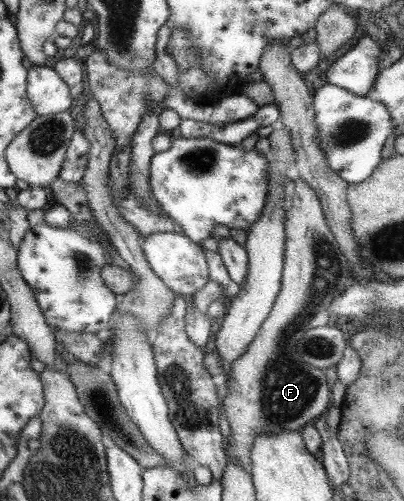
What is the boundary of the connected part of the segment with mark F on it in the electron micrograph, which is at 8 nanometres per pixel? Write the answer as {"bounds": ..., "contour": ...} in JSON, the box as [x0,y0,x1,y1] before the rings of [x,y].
{"bounds":[221,180,351,474],"contour":[[[304,180],[290,185],[283,220],[286,237],[281,282],[275,303],[262,321],[246,350],[231,363],[226,374],[229,390],[221,399],[229,424],[224,440],[225,453],[236,459],[249,474],[249,450],[258,434],[300,431],[311,418],[322,415],[330,406],[331,395],[324,370],[302,362],[294,343],[307,331],[326,325],[327,304],[351,286],[349,266],[324,219],[316,194]]]}

